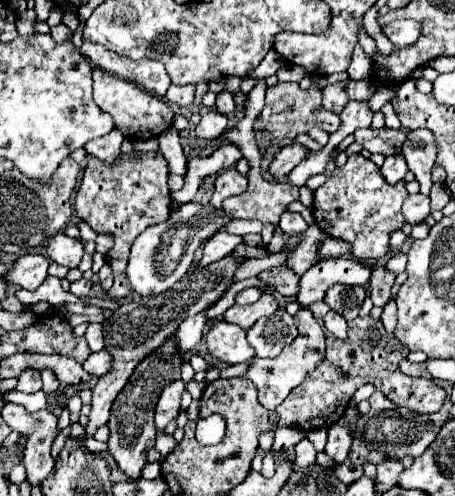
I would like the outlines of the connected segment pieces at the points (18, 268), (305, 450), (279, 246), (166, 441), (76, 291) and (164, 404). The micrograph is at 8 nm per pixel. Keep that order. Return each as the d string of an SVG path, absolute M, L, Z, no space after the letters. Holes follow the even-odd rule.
M25 253L13 263L13 267L3 275L3 279L23 289L35 291L47 279L47 267L49 267L49 259L45 255Z
M302 439L297 445L295 445L295 467L293 469L306 469L315 464L316 450L314 445L307 439ZM298 460L298 463L297 463Z
M277 227L272 237L272 240L269 242L269 251L273 253L279 253L287 243L288 236L282 232L282 230Z
M159 431L159 433L157 433L157 445L155 445L155 449L157 449L163 457L167 457L167 455L173 451L175 445L177 445L177 441L173 439L173 435L167 435L165 431Z
M79 279L79 281L75 281L75 283L71 283L71 293L75 295L75 297L87 297L89 295L89 289L91 289L91 281L89 279Z
M181 379L169 383L163 389L163 393L157 401L157 407L155 407L155 425L157 425L157 429L165 429L165 425L177 417L183 391L185 391L185 383Z

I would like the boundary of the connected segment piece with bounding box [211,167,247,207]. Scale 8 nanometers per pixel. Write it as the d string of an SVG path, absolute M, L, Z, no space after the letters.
M231 167L231 169L227 169L225 173L217 175L217 179L215 179L215 193L213 193L213 197L211 197L211 205L221 207L221 203L223 203L227 197L239 195L239 193L243 193L245 189L247 189L247 179L245 179L243 175L239 175L235 167Z

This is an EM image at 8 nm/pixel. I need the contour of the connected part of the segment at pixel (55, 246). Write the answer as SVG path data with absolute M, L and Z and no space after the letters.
M57 233L57 237L51 237L45 251L47 251L51 261L55 261L57 265L69 267L69 269L77 267L83 253L85 253L79 239L71 239L71 237L63 235L63 233Z

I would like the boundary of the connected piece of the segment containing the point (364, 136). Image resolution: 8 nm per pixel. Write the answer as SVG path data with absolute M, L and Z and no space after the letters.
M357 129L354 132L355 141L363 145L363 149L367 149L369 153L381 153L381 155L399 155L401 153L401 145L405 141L405 133L399 129Z

